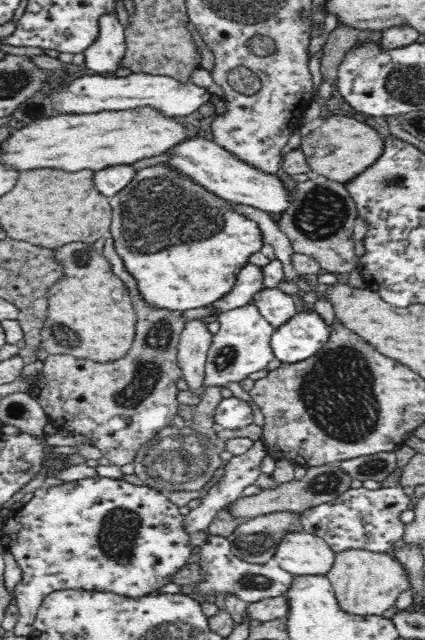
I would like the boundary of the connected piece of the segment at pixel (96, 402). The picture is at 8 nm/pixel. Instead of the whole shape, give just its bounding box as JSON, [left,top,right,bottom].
[29,235,186,467]

